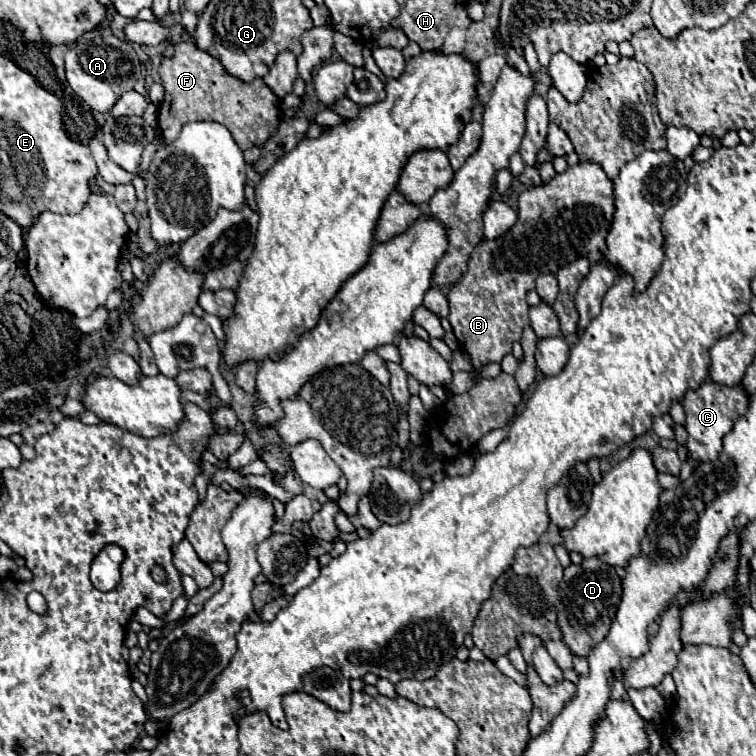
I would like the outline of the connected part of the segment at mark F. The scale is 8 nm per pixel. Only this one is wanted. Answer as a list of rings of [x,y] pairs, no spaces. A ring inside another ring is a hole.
[[[195,43],[175,45],[173,57],[163,57],[159,77],[165,87],[165,99],[159,105],[159,131],[165,143],[175,141],[179,127],[189,121],[217,121],[231,131],[241,149],[249,149],[253,145],[265,145],[281,123],[281,103],[261,77],[245,83],[229,75],[219,59],[211,57]]]

